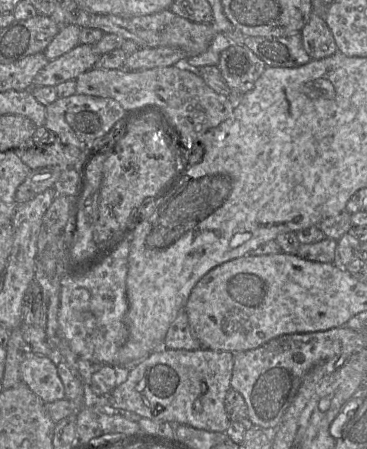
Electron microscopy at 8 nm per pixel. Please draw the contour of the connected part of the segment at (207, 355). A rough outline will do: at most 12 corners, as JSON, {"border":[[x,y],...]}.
{"border":[[163,345],[110,404],[227,431],[234,354]]}

